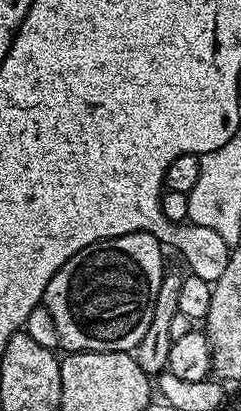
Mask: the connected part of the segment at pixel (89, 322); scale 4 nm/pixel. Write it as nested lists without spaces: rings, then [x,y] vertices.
[[[133,232],[81,248],[49,280],[45,305],[57,324],[60,347],[67,352],[128,352],[153,320],[157,288],[165,273],[164,247],[151,234]]]

